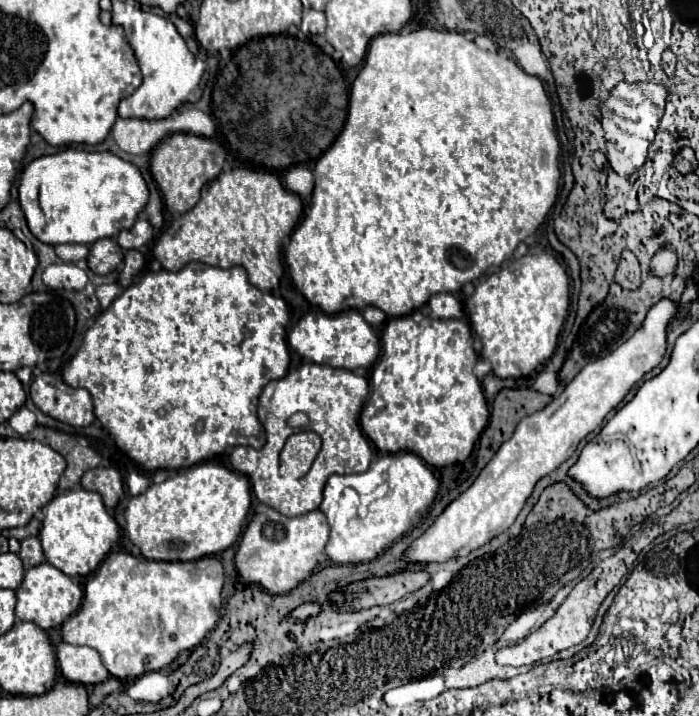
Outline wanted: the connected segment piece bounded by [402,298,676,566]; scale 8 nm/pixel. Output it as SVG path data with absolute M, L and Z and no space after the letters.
M666 298L654 304L644 324L632 338L628 338L628 342L618 346L612 354L584 366L572 382L568 382L564 392L544 406L544 410L522 418L512 438L500 446L474 484L452 500L434 524L406 548L402 562L428 566L432 562L448 562L458 556L468 556L472 550L496 538L496 534L510 528L532 494L536 482L568 460L576 452L582 438L600 426L608 412L616 408L630 392L630 388L662 360L662 354L666 352L666 328L674 312L676 306Z

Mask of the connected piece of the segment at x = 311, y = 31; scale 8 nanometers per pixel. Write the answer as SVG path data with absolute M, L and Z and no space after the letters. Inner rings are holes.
M306 10L302 16L302 32L306 36L316 36L316 34L324 34L326 30L326 16L324 12L318 10Z

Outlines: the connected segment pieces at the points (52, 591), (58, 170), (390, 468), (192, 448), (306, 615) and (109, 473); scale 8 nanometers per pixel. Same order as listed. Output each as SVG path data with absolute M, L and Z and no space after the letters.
M44 562L44 564L38 564L38 566L26 570L24 580L16 590L16 598L18 598L16 600L16 616L20 620L34 622L36 626L48 630L48 628L60 626L70 614L76 612L76 608L82 602L82 588L76 582L72 582L70 576L66 576L52 564Z
M68 148L50 156L32 160L20 176L20 206L30 232L46 244L94 244L102 238L116 238L120 230L132 228L138 212L148 202L148 188L138 168L112 152L86 152Z
M412 452L380 455L371 462L364 473L330 476L324 486L324 500L320 504L320 510L326 514L330 524L330 540L326 544L328 558L334 564L358 564L374 560L396 538L404 536L420 522L422 514L434 502L436 492L438 492L438 480L434 478L432 470Z
M190 262L180 272L148 272L140 282L128 286L110 306L108 310L100 312L94 324L86 330L84 342L78 350L78 354L64 366L62 378L68 386L74 388L86 388L92 394L94 400L94 414L102 422L102 426L114 436L116 446L126 452L132 460L136 460L140 466L144 466L150 472L156 470L180 470L194 466L202 460L208 460L212 456L222 454L228 446L252 446L262 448L266 442L266 432L262 422L258 420L258 396L262 388L272 382L284 378L290 362L288 344L286 344L286 324L288 324L288 306L282 298L272 296L270 292L258 290L248 282L246 270L242 266L232 266L228 270L208 266L202 262Z
M304 602L298 608L294 608L288 614L288 618L294 620L294 622L298 622L298 624L306 624L310 618L316 618L320 612L322 612L322 606L318 602Z
M96 468L82 476L82 488L98 492L108 510L112 510L124 494L124 482L116 468Z

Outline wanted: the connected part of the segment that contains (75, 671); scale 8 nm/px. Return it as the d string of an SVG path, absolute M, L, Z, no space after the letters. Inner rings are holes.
M58 644L56 650L60 672L66 680L76 684L102 684L110 674L100 662L96 650L88 646L72 646L72 644Z

